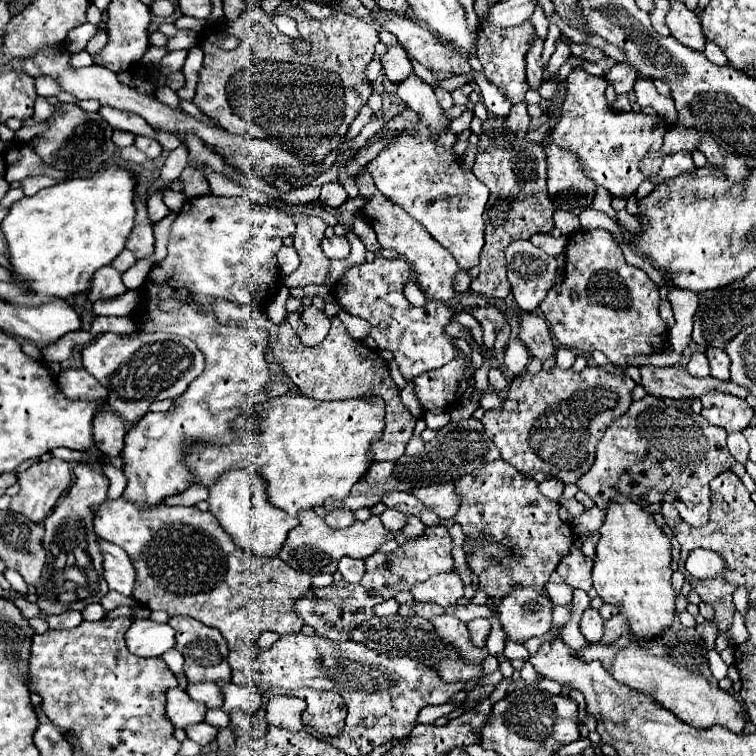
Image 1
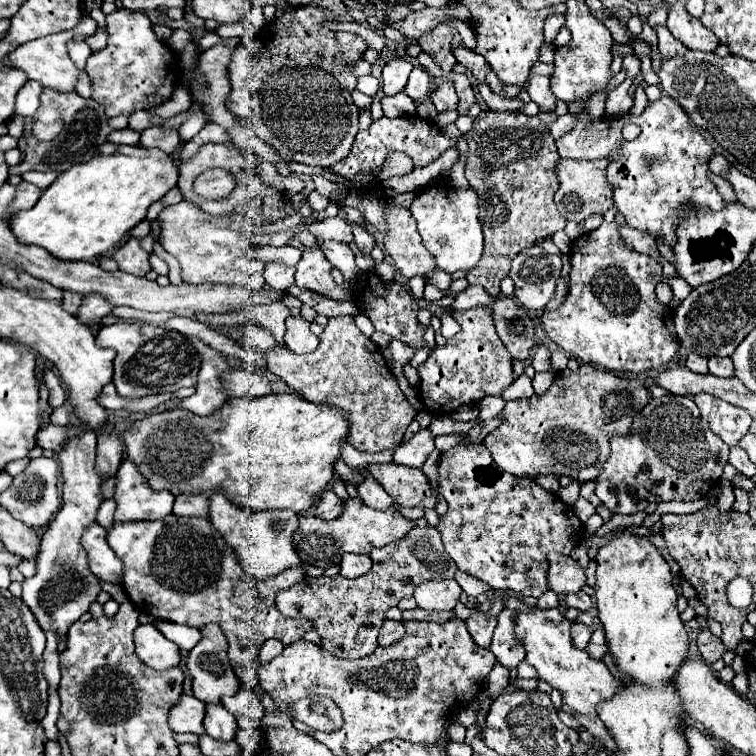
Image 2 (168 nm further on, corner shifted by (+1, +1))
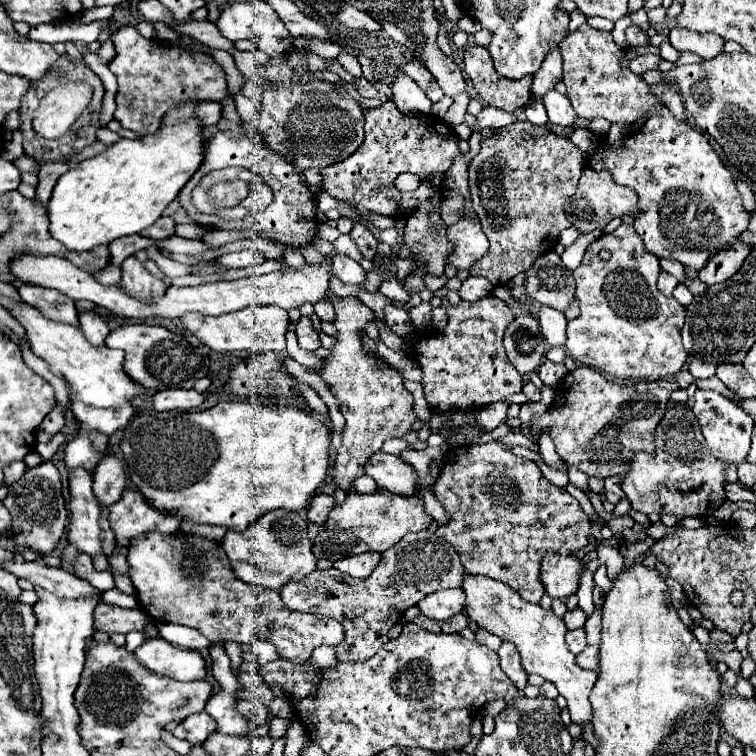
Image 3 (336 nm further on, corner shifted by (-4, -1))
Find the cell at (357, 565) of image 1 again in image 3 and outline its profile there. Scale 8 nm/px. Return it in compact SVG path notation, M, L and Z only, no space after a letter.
M361 553L361 555L353 555L353 557L345 557L341 561L335 561L333 567L339 569L341 573L347 573L351 577L367 577L373 573L373 569L377 567L381 559L381 553Z

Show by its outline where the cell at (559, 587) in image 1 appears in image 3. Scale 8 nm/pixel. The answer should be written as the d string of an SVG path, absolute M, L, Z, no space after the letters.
M595 607L595 611L591 615L587 615L585 631L587 631L587 643L599 645L599 641L601 641L601 607Z

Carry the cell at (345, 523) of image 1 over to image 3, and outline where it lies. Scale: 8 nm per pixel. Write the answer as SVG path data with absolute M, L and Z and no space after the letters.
M317 493L311 503L309 503L309 513L307 517L317 523L317 525L323 525L331 513L331 509L335 507L335 497L333 495L325 495L325 493Z

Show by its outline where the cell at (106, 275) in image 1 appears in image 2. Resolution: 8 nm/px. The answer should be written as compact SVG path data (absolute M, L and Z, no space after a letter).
M86 295L86 297L82 299L82 305L80 305L76 317L78 317L78 321L80 321L82 325L92 327L92 325L98 325L100 319L106 317L110 311L112 311L110 301L102 299L100 295Z

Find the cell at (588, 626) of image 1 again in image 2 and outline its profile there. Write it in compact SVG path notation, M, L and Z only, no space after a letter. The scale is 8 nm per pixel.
M572 623L572 643L574 643L574 647L586 649L584 645L590 641L590 635L592 635L592 629L588 625Z

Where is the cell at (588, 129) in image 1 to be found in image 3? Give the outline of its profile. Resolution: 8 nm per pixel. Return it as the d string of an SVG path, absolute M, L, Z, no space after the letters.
M667 105L655 107L653 115L645 121L645 129L637 131L631 141L627 141L624 136L613 145L604 142L601 146L603 147L598 147L593 155L587 157L587 163L595 169L607 169L617 183L631 187L639 195L639 215L635 215L633 225L649 253L665 259L675 259L699 271L707 263L711 253L725 245L731 245L747 229L749 217L735 189L733 173L723 165L715 149L709 145L707 137L693 129L689 121L675 119Z

